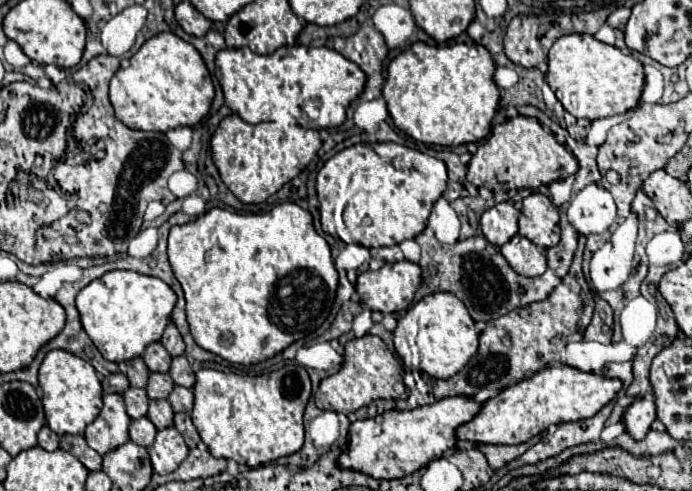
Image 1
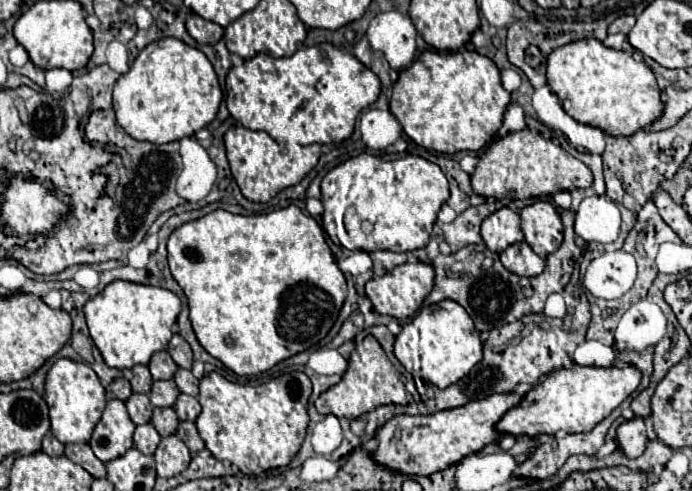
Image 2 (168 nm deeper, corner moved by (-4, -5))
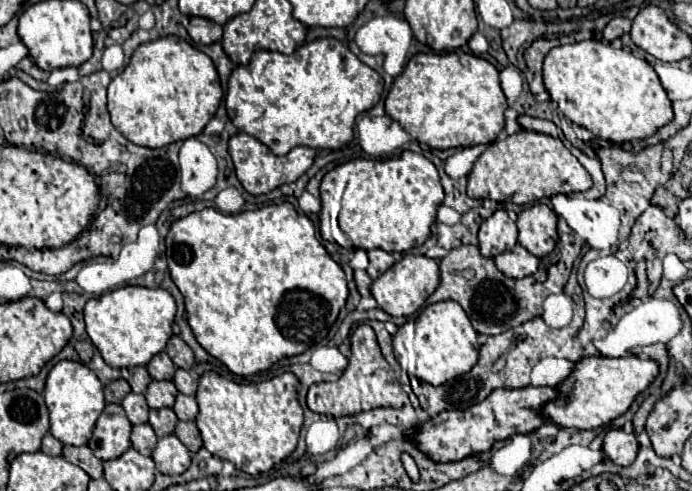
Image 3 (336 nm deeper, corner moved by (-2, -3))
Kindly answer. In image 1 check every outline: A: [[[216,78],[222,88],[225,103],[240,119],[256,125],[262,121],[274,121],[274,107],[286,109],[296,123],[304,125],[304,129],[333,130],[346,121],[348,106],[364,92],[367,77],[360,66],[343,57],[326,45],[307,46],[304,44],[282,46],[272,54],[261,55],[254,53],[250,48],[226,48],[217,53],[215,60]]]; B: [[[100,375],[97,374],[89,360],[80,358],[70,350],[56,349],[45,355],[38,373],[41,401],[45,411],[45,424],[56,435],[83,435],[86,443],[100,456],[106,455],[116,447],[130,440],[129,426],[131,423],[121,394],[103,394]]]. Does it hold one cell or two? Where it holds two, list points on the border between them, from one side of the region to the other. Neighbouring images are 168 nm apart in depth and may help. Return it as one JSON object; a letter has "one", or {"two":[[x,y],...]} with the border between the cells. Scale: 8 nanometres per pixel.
{"A":"one","B":{"two":[[103,394],[101,408],[85,427],[83,436]]}}

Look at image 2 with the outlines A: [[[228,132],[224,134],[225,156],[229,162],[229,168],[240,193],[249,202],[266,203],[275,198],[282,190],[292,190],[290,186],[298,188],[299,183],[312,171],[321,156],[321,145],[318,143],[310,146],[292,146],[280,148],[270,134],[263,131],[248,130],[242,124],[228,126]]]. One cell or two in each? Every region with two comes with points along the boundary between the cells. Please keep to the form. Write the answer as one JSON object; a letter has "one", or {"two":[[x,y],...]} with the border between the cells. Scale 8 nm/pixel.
{"A":"one"}

